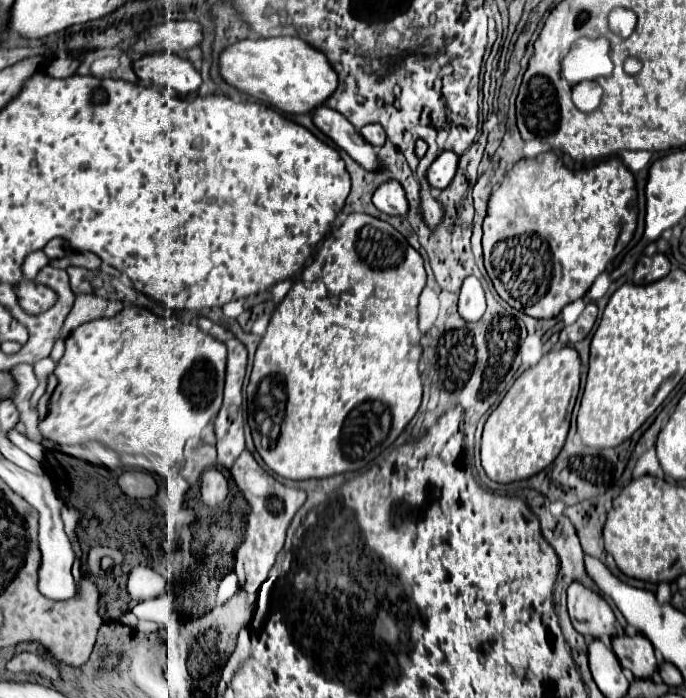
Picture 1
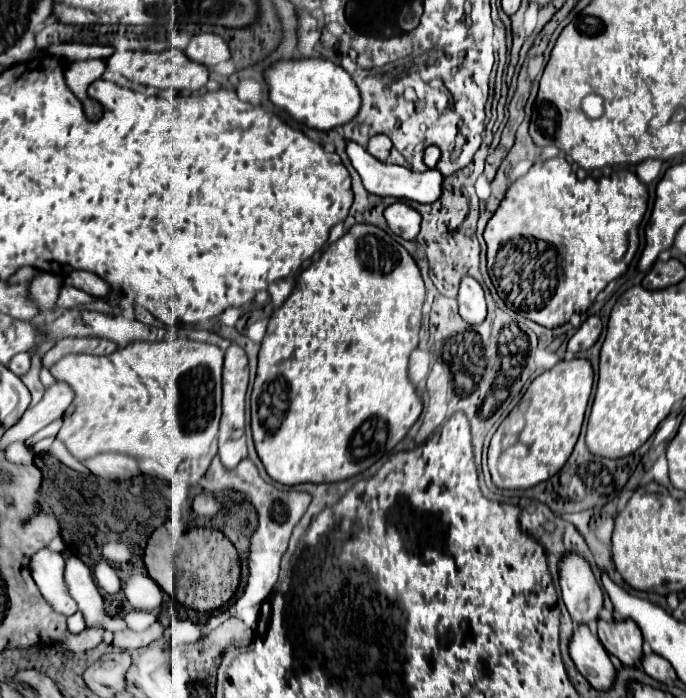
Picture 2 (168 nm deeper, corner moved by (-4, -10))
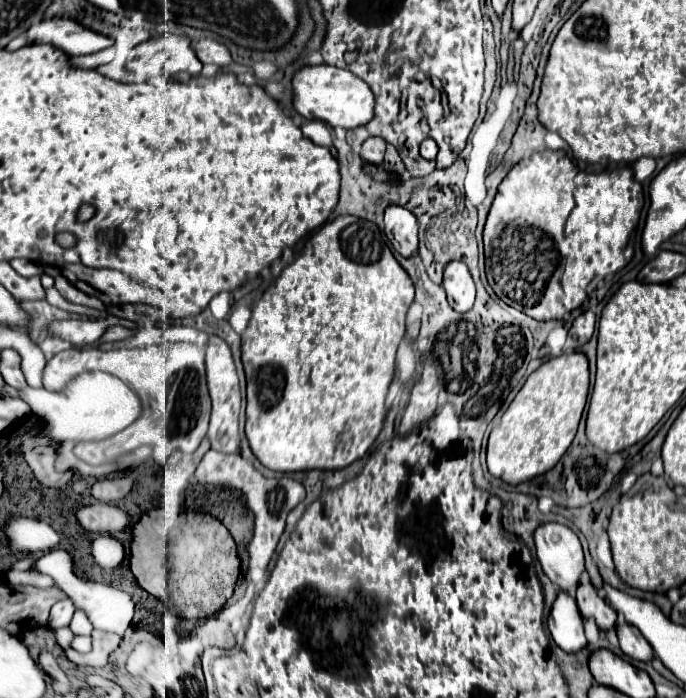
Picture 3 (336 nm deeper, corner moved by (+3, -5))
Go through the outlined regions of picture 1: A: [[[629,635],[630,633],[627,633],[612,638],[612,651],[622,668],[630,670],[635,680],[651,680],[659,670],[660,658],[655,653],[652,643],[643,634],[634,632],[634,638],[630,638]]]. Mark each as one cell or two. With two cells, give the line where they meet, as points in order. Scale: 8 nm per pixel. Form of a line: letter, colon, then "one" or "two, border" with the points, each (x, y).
A: one

